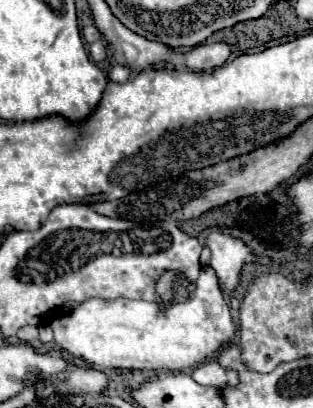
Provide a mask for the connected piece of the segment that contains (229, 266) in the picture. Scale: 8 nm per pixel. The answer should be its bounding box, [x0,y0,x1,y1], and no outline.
[206,233,270,293]

